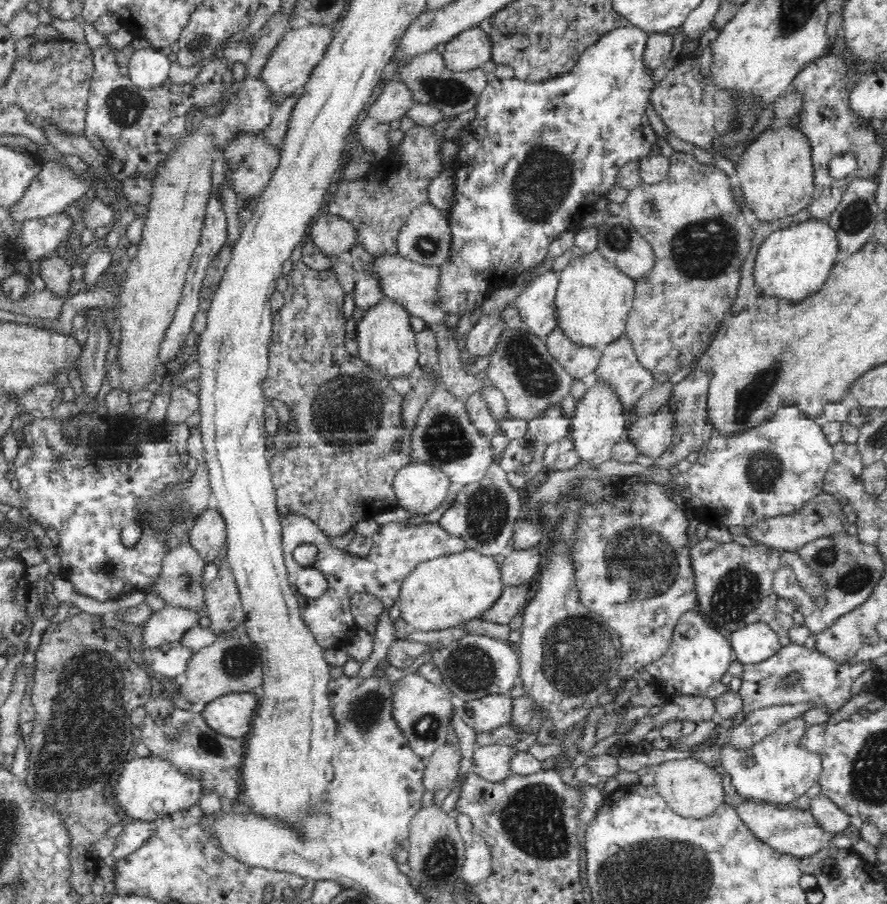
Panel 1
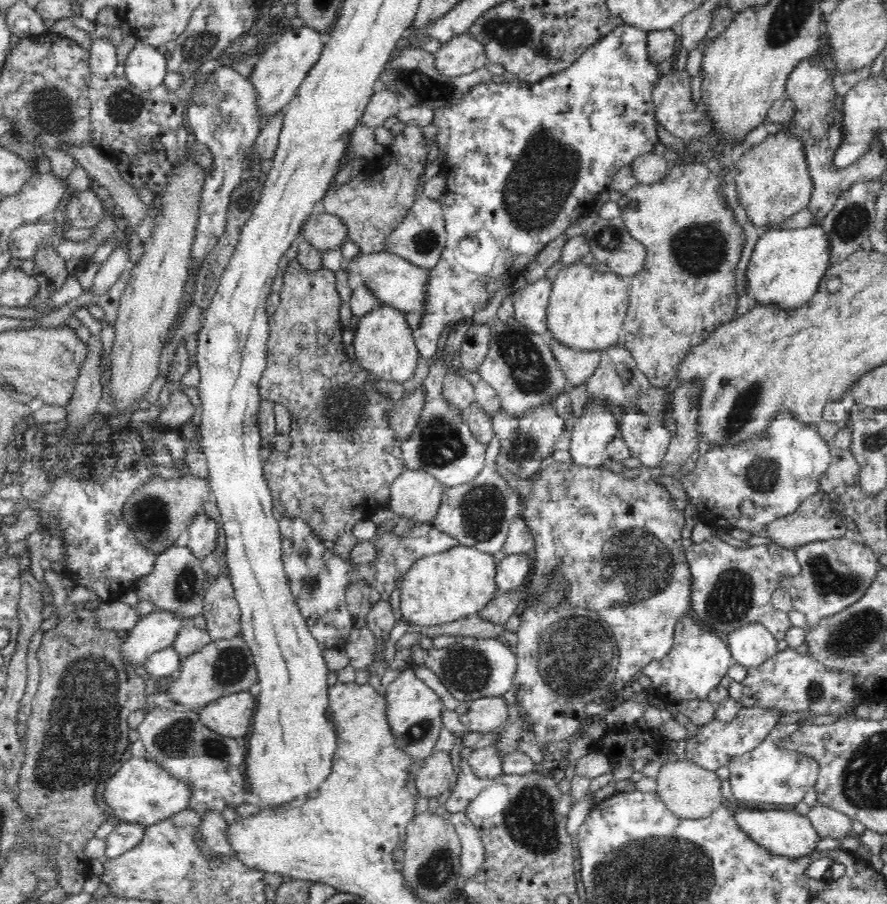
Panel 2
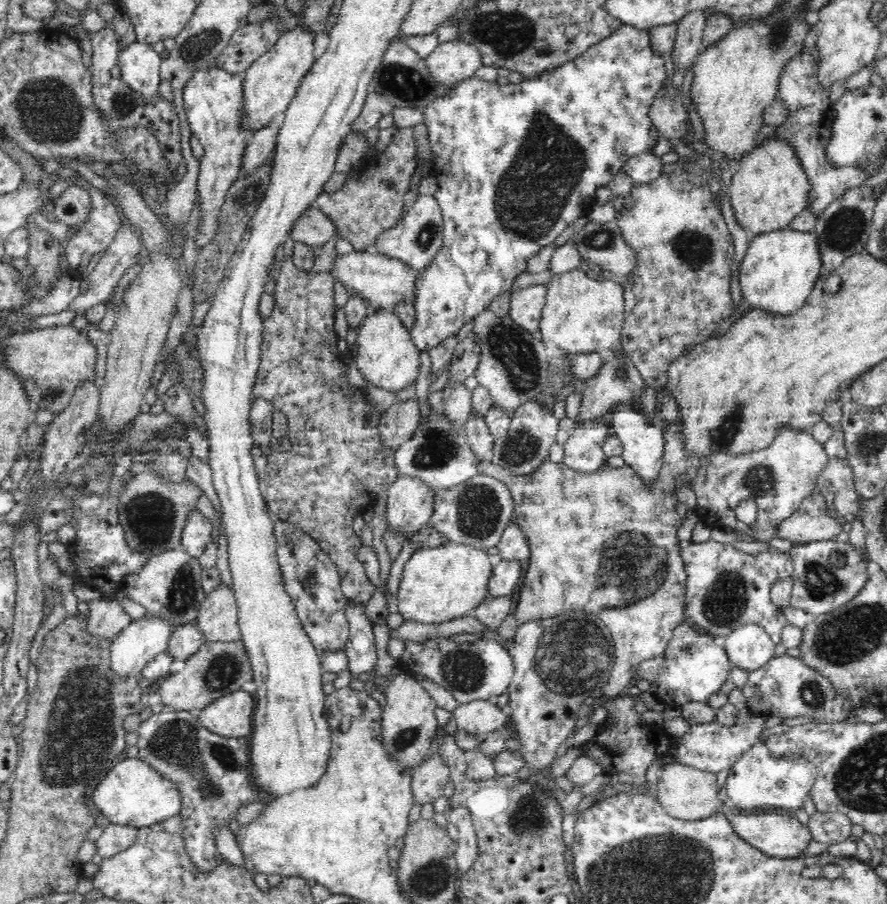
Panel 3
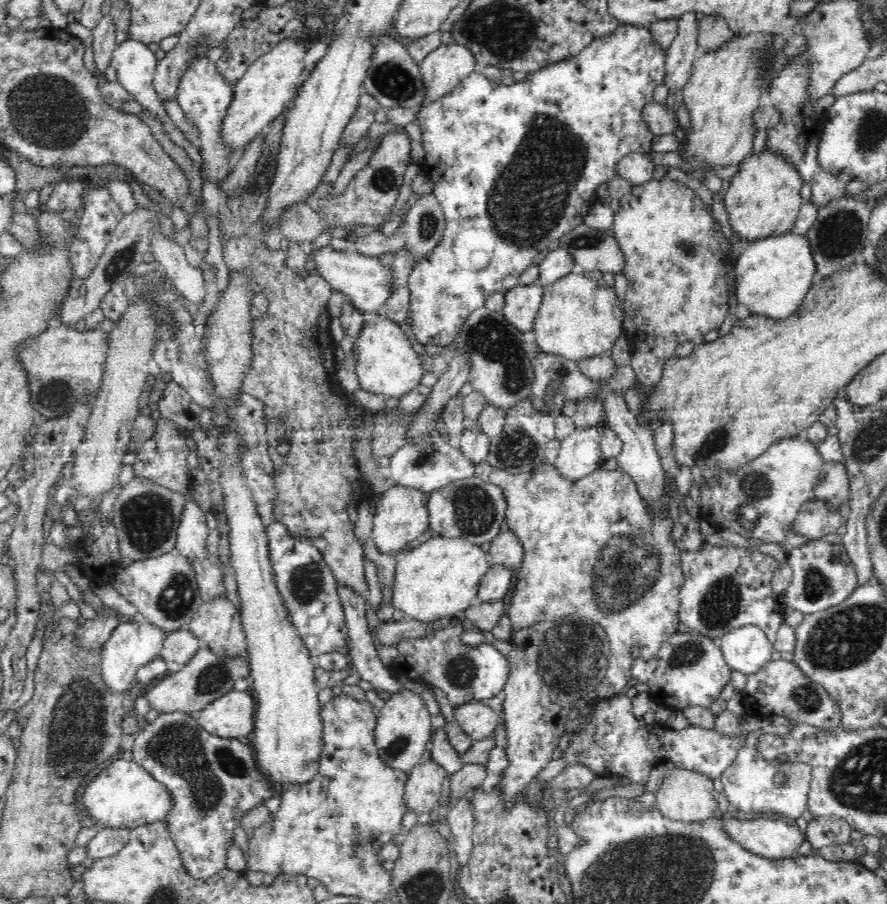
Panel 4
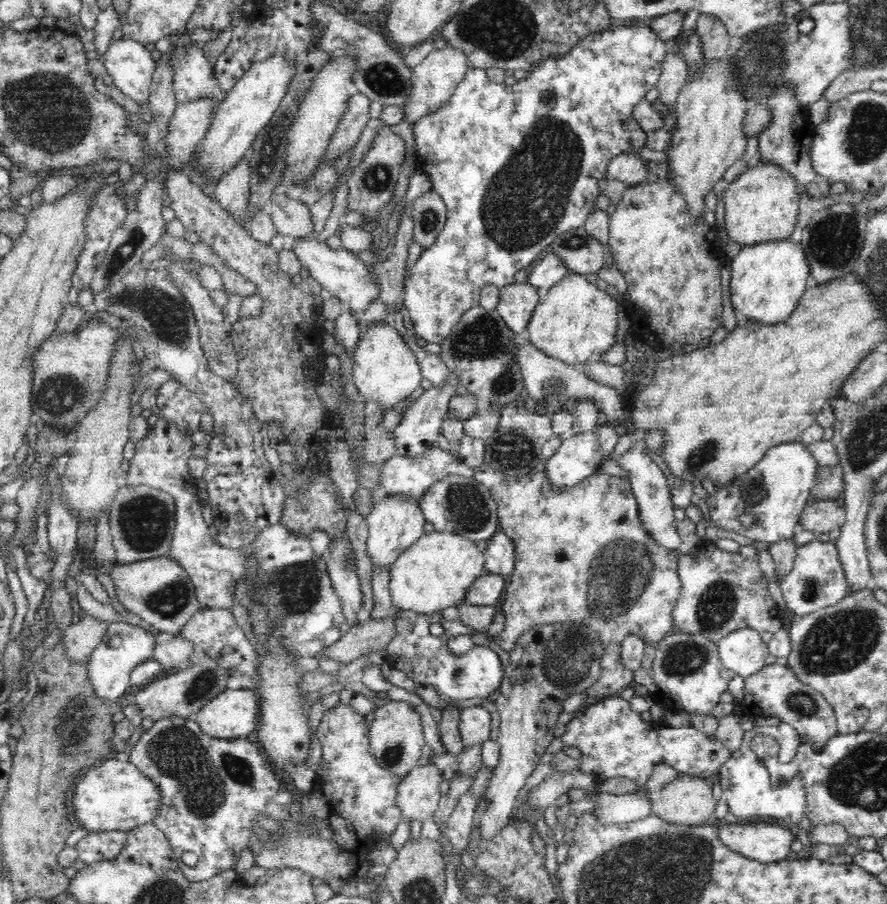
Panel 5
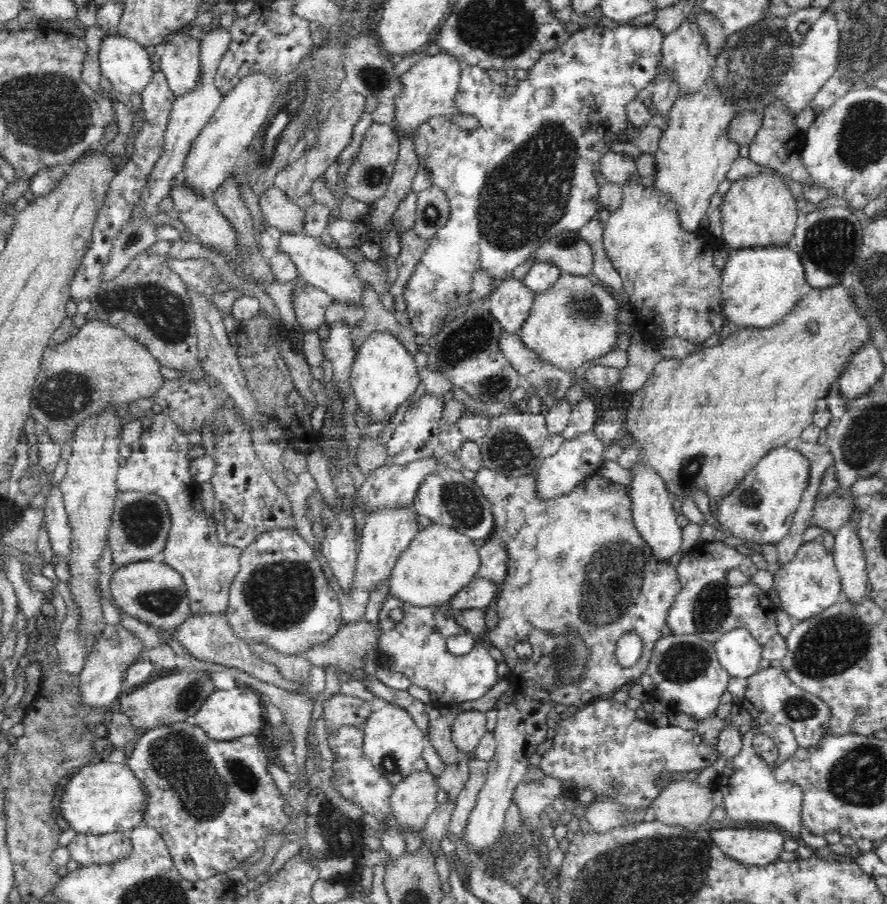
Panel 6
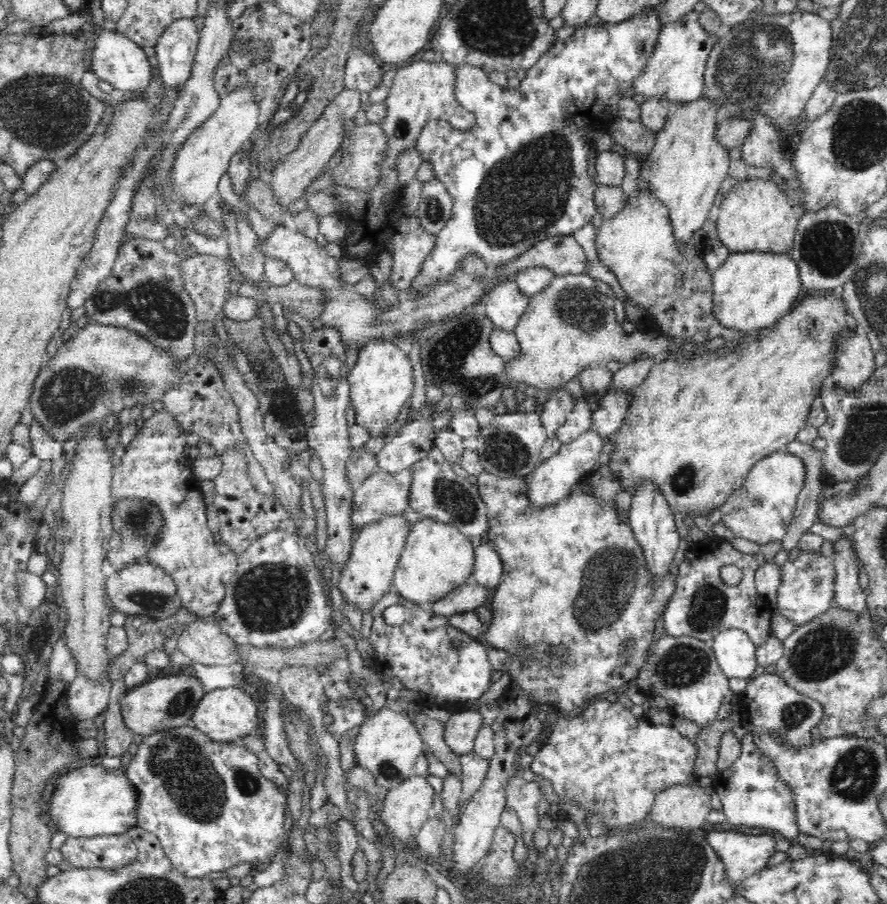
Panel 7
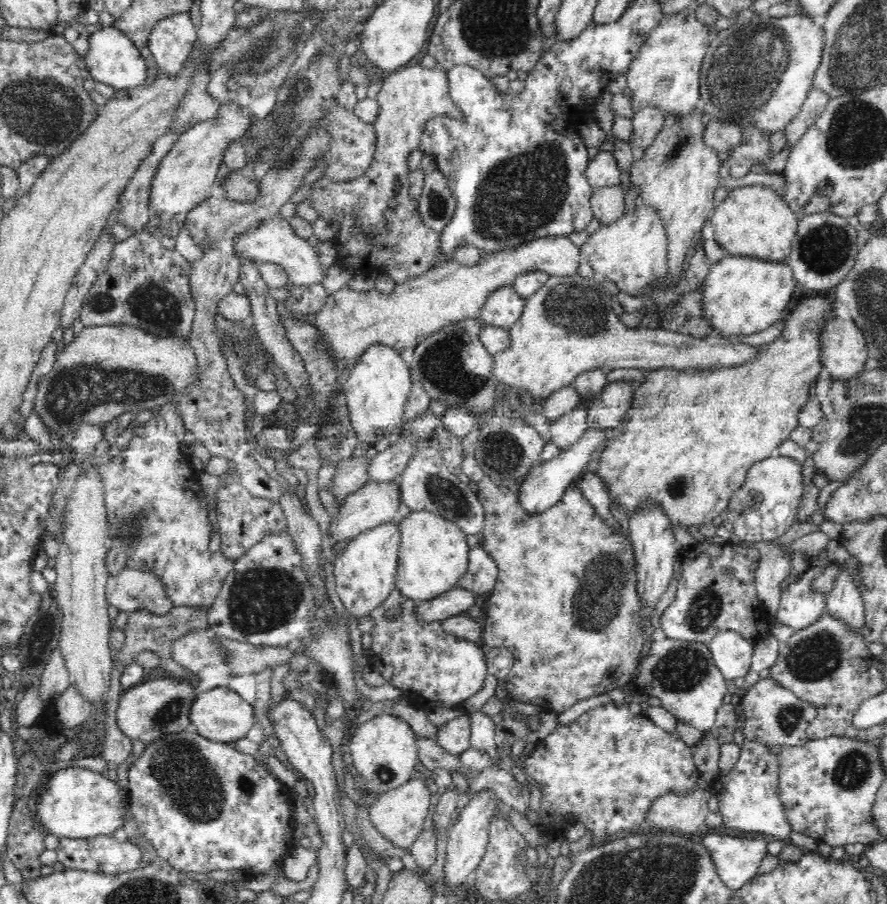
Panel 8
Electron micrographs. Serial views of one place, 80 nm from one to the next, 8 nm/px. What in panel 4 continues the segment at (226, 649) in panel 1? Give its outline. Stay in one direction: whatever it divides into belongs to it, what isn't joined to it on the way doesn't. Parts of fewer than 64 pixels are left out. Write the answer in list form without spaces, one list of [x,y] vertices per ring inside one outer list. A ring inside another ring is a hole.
[[[200,647],[183,666],[183,669],[168,674],[144,696],[150,703],[150,708],[159,713],[178,711],[196,714],[207,704],[218,700],[218,697],[232,692],[240,680],[251,676],[248,661],[248,656],[226,655],[223,652],[216,652],[210,647]]]

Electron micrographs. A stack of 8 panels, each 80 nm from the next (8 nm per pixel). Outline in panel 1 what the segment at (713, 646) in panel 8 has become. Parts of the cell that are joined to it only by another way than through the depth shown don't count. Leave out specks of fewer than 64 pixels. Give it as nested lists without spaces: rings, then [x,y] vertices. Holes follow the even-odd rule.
[[[754,623],[731,634],[734,659],[743,665],[759,663],[774,656],[780,649],[779,636],[769,624]]]

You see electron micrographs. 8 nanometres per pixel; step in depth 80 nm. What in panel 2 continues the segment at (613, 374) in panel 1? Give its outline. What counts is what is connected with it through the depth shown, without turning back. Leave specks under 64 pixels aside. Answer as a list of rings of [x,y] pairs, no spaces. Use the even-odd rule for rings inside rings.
[[[622,340],[607,346],[601,351],[599,367],[591,374],[586,383],[588,396],[605,398],[616,407],[630,405],[636,413],[638,413],[638,398],[644,396],[652,386],[650,379],[638,368],[632,353],[630,353],[626,343]]]

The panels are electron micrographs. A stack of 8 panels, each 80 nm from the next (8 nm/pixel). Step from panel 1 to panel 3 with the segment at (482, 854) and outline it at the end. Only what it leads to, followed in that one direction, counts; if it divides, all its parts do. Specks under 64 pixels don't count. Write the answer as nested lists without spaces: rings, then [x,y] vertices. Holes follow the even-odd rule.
[[[464,808],[450,810],[447,821],[458,829],[455,857],[459,873],[466,874],[474,867],[474,862],[478,860],[478,854],[480,854],[474,823],[470,813]]]

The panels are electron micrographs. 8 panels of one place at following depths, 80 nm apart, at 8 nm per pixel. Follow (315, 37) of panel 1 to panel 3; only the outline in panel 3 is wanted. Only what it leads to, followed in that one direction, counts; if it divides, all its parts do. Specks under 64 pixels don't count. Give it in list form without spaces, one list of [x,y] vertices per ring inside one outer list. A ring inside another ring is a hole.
[[[299,23],[294,29],[282,33],[274,46],[244,71],[245,113],[248,113],[249,124],[254,132],[284,114],[290,101],[296,96],[302,79],[316,63],[314,50],[315,35],[306,32],[305,26]]]

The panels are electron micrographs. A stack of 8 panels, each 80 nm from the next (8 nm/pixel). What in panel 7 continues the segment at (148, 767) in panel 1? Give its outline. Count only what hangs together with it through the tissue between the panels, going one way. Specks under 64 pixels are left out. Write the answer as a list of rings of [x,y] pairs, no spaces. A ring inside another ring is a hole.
[[[87,763],[56,781],[54,801],[50,806],[50,815],[51,819],[54,820],[54,828],[68,834],[70,837],[117,835],[126,833],[129,828],[137,826],[139,805],[140,794],[137,787],[127,776],[127,772],[120,770],[120,768],[108,772],[101,764],[91,765]]]

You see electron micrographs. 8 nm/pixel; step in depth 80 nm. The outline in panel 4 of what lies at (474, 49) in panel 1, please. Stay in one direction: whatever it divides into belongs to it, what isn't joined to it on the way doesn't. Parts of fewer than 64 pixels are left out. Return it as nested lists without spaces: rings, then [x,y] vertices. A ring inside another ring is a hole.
[[[620,24],[614,32],[594,40],[580,53],[578,57],[550,64],[538,72],[528,74],[522,81],[510,85],[504,85],[502,82],[494,83],[482,76],[474,52],[468,46],[456,42],[439,45],[420,62],[420,71],[424,75],[424,85],[426,85],[426,102],[418,110],[417,118],[422,132],[422,146],[425,150],[425,157],[420,166],[422,171],[430,175],[434,181],[432,193],[437,198],[445,217],[445,231],[440,244],[413,268],[409,277],[412,334],[418,344],[424,347],[444,346],[454,342],[462,326],[470,316],[473,316],[473,312],[486,307],[490,296],[498,292],[506,294],[512,291],[519,285],[519,276],[532,265],[538,254],[545,251],[546,246],[550,246],[550,242],[559,240],[584,222],[584,216],[588,214],[590,207],[599,202],[598,187],[617,176],[616,166],[622,162],[622,158],[633,153],[649,154],[652,151],[655,134],[648,127],[642,112],[646,104],[653,102],[654,90],[664,81],[666,53],[655,44],[649,29]]]

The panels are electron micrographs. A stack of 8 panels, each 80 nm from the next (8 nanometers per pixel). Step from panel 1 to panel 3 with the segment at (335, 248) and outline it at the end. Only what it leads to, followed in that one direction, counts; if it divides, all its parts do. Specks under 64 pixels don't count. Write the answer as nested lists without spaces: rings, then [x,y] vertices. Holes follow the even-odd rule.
[[[311,206],[293,226],[291,237],[314,246],[325,246],[338,236],[336,223],[316,206]]]

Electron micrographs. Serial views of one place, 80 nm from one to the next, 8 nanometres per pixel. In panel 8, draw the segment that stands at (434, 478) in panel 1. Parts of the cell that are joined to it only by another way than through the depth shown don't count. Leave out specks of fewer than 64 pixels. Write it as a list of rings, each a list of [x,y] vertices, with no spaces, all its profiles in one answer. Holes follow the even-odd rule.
[[[398,518],[365,531],[348,542],[333,562],[335,590],[343,606],[357,617],[368,616],[392,592],[402,543],[402,527]]]

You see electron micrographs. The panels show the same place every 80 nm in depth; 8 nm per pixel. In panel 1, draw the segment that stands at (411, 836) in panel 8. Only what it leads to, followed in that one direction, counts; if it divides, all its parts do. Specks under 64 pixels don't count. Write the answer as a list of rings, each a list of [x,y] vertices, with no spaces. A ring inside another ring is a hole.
[[[444,744],[428,758],[426,763],[427,772],[423,779],[426,790],[436,792],[446,789],[459,774],[462,766],[462,750],[459,744]]]

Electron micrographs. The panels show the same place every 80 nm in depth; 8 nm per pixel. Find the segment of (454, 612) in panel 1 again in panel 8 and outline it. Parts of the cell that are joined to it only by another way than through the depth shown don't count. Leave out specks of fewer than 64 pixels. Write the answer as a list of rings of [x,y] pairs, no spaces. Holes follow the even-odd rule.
[[[411,512],[398,517],[402,527],[399,560],[395,587],[410,600],[428,601],[438,598],[458,584],[468,572],[470,546],[460,527],[431,512]]]

